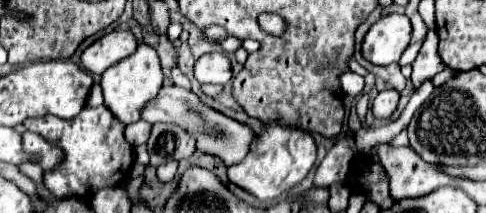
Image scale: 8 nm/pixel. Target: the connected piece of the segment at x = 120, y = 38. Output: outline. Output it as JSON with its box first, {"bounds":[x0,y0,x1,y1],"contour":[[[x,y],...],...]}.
{"bounds":[82,30,138,74],"contour":[[[112,30],[82,52],[82,66],[92,74],[102,74],[116,62],[132,56],[138,40],[130,30]]]}

